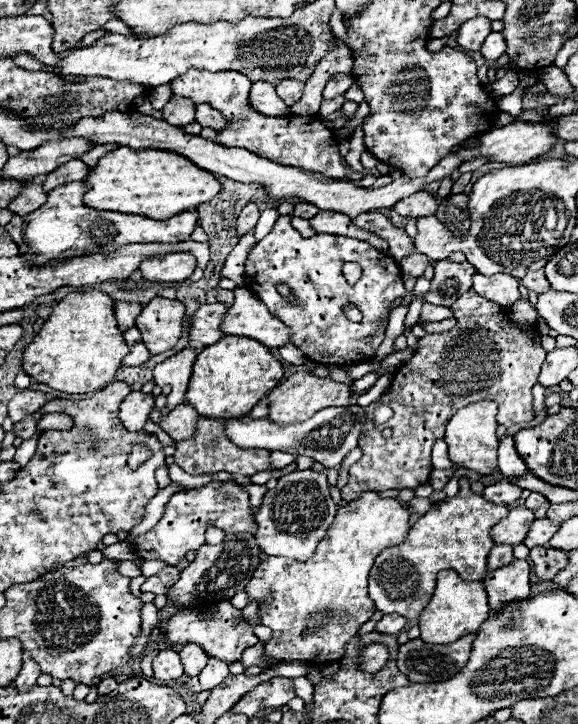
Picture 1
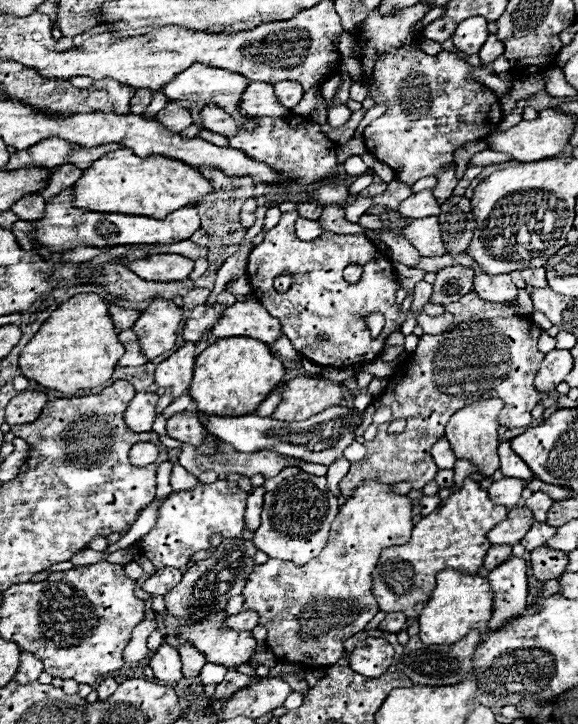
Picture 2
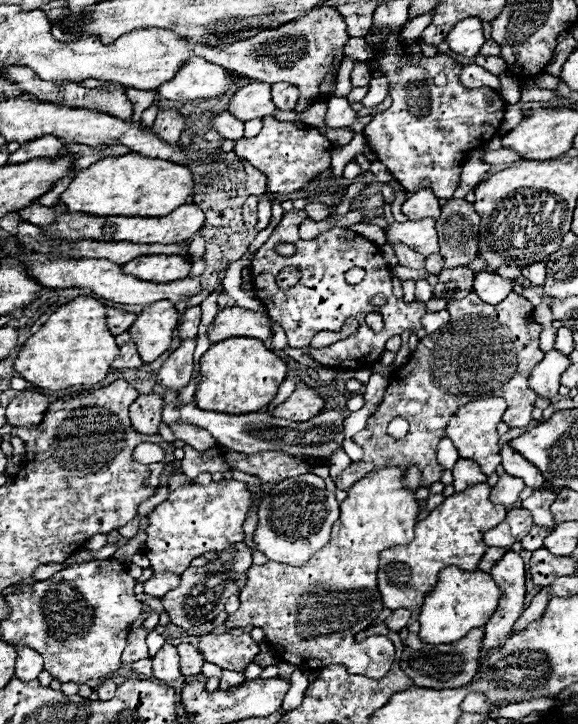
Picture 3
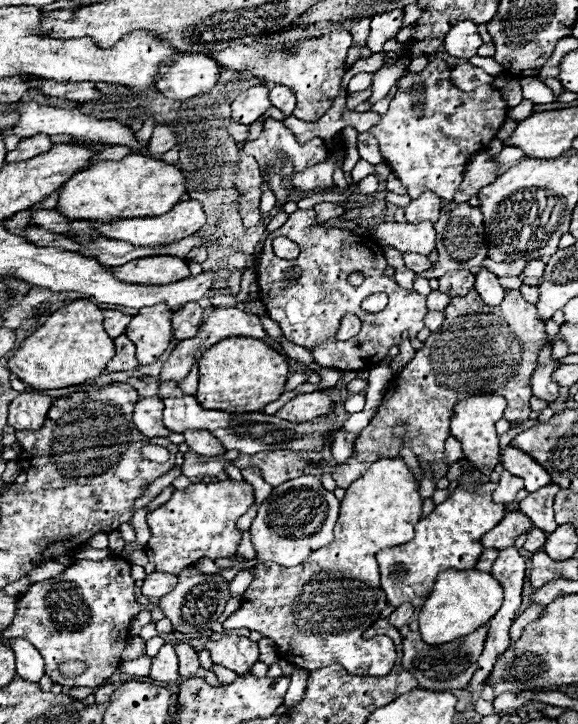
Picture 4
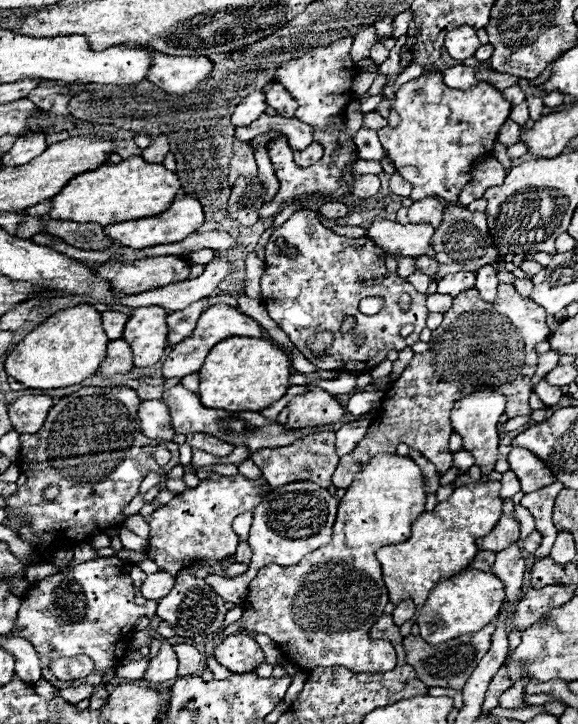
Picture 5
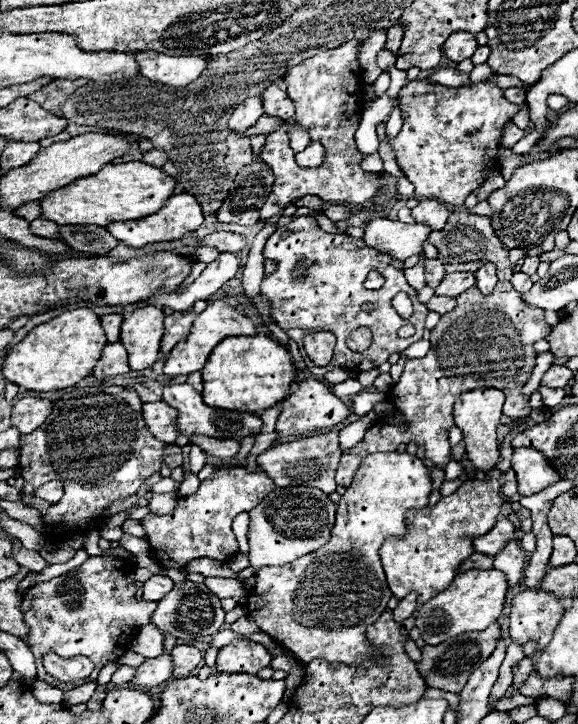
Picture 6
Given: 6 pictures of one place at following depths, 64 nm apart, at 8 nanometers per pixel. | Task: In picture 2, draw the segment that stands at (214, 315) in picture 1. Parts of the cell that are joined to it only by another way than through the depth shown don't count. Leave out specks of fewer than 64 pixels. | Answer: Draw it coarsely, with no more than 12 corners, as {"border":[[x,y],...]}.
{"border":[[208,304],[192,310],[184,340],[198,342],[212,332],[220,310]]}

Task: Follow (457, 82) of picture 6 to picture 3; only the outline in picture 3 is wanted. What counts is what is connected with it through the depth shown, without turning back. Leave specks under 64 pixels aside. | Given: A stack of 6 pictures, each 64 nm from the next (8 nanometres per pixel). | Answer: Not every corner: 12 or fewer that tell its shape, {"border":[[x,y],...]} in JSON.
{"border":[[468,64],[460,80],[468,88],[488,86],[500,90],[498,76]]}

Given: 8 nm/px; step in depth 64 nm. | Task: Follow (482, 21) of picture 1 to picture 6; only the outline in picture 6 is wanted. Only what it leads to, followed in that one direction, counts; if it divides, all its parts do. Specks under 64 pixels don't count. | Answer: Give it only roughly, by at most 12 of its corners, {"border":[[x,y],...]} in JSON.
{"border":[[464,30],[450,34],[444,52],[454,62],[472,58],[478,42]]}

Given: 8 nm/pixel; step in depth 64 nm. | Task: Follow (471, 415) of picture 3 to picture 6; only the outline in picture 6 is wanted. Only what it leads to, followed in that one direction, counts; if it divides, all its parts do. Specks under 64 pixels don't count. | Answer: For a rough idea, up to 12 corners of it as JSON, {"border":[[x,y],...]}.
{"border":[[468,390],[454,404],[478,470],[500,462],[496,426],[504,392]]}

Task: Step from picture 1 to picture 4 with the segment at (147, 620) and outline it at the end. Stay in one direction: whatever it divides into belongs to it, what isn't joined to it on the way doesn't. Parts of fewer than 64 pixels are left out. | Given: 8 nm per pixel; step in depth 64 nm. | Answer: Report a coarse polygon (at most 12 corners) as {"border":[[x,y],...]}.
{"border":[[130,636],[122,652],[122,662],[144,656],[144,640]]}

